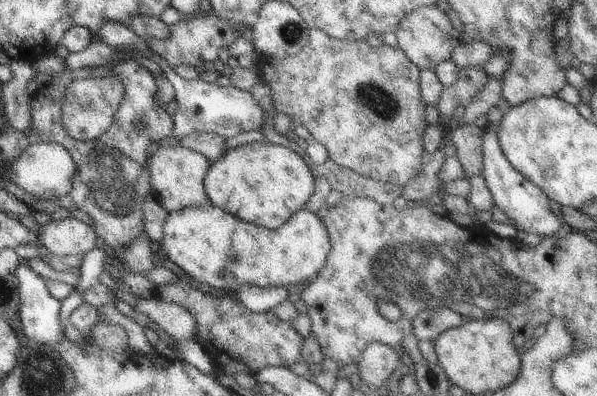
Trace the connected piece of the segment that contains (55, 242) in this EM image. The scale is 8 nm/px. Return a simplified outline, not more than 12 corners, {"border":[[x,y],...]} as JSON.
{"border":[[74,216],[50,221],[37,242],[52,254],[84,257],[100,243]]}

